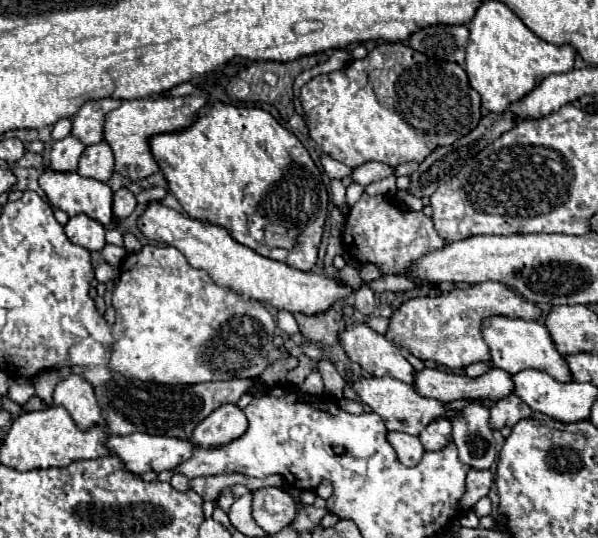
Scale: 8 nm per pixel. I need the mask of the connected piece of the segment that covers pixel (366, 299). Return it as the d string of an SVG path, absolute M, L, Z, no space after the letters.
M361 283L361 287L355 293L355 307L357 307L357 311L361 311L363 315L371 315L375 311L375 297L373 295L375 293L367 285Z

